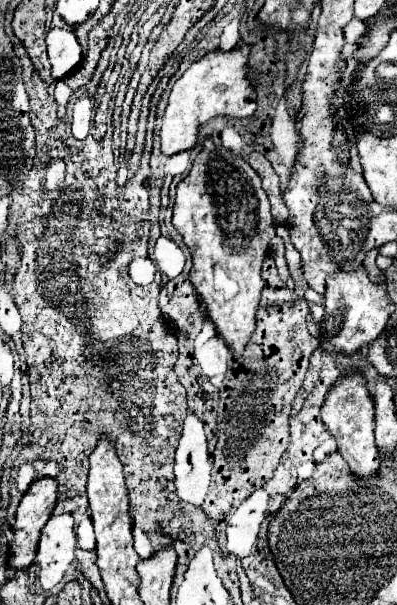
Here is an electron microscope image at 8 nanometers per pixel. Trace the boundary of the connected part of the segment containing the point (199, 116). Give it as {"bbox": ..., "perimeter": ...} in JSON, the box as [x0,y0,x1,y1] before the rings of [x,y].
{"bbox":[161,48,255,156],"perimeter":[[[249,48],[209,52],[173,84],[161,126],[161,152],[165,156],[191,150],[197,144],[197,128],[215,116],[245,118],[255,112],[255,92],[247,80],[247,54]]]}

